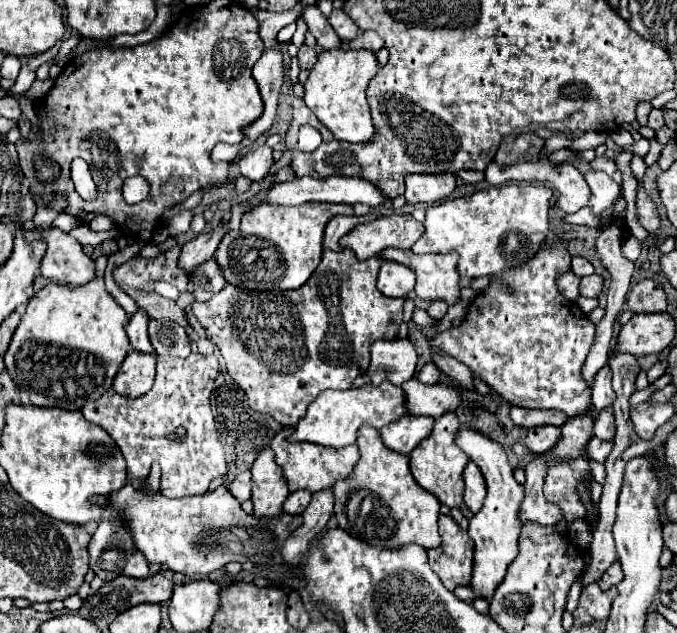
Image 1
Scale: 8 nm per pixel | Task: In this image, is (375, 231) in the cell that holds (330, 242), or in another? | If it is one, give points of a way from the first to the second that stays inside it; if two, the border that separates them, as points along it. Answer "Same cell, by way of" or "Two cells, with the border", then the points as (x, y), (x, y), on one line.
Two cells, with the border (342, 248), (339, 245), (339, 241), (347, 233), (350, 233), (357, 225), (374, 221), (376, 217)

